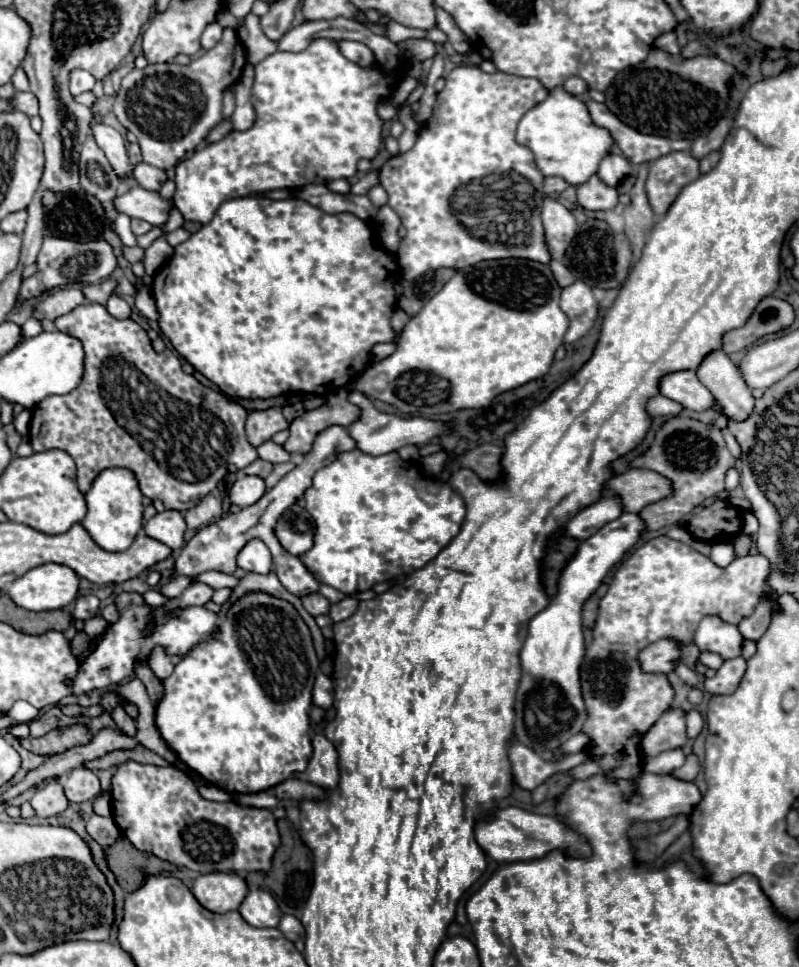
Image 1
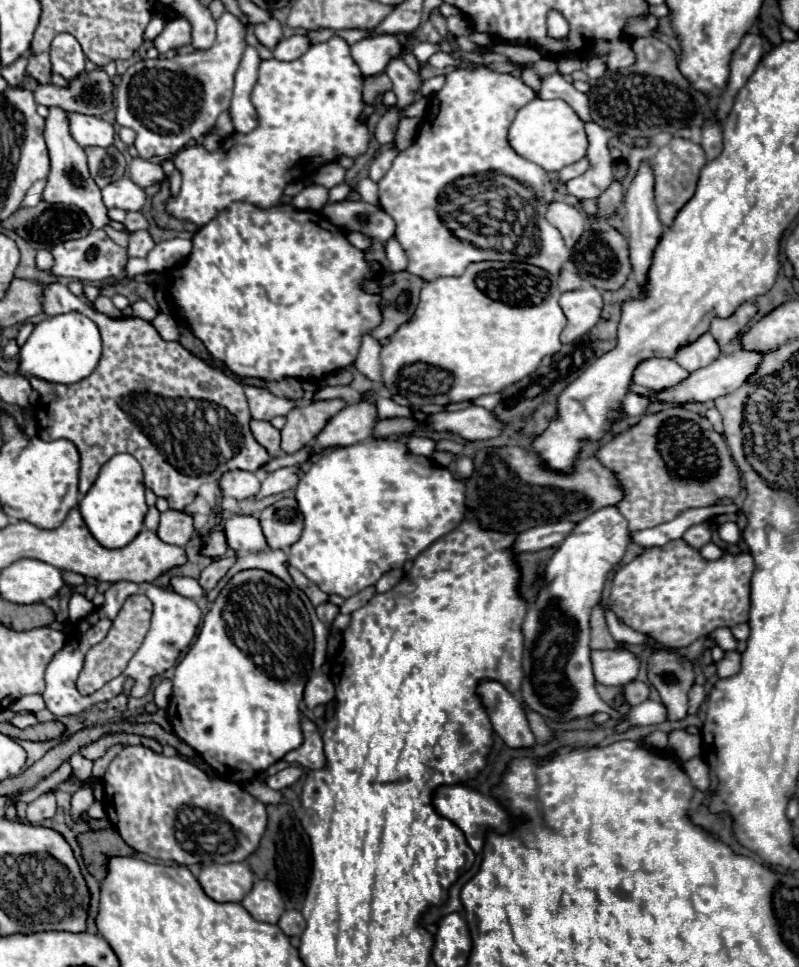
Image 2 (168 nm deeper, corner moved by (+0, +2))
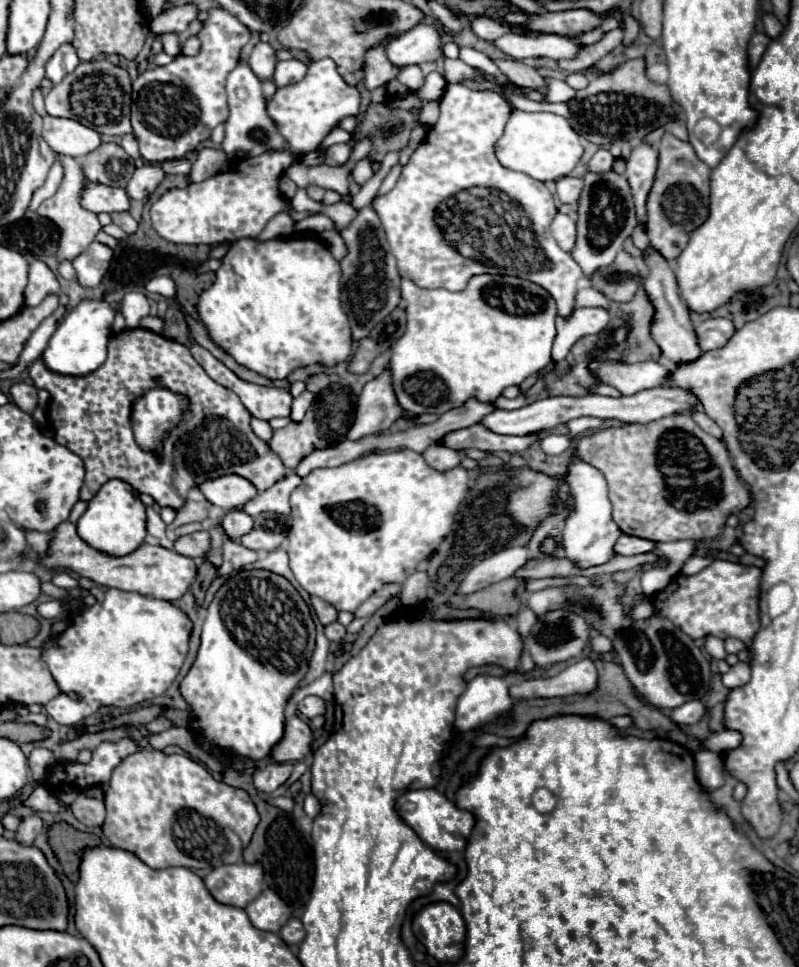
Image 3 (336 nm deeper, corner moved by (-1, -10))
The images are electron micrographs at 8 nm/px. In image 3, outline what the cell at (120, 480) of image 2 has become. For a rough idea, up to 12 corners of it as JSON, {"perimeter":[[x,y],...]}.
{"perimeter":[[113,478],[77,522],[103,554],[127,556],[147,536],[137,490]]}

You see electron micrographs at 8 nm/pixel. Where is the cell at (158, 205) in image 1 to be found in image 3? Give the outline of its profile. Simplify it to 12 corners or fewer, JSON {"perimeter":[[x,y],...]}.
{"perimeter":[[87,182],[83,206],[95,214],[129,212],[123,188]]}

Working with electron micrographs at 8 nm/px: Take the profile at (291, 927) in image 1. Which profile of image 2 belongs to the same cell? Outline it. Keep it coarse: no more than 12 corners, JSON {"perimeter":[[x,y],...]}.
{"perimeter":[[286,910],[278,926],[286,936],[300,936],[306,928],[298,910]]}

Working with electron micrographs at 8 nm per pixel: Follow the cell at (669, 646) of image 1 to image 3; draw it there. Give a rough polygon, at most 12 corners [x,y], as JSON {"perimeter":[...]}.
{"perimeter":[[581,658],[557,676],[523,680],[511,696],[553,698],[597,690],[593,660]]}

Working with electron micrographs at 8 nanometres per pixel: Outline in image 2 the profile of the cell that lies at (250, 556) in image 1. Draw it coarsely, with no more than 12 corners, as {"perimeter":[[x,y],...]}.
{"perimeter":[[232,514],[224,534],[234,552],[266,546],[258,518]]}

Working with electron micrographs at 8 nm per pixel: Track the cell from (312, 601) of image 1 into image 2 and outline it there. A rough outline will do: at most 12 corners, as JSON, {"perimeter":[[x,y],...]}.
{"perimeter":[[326,602],[316,608],[324,624],[332,624],[338,606]]}

